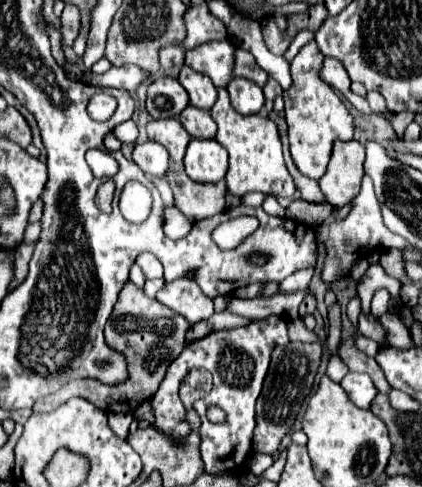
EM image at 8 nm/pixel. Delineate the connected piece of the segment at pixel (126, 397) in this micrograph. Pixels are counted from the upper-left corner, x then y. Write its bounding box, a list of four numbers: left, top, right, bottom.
[33,280,187,414]

